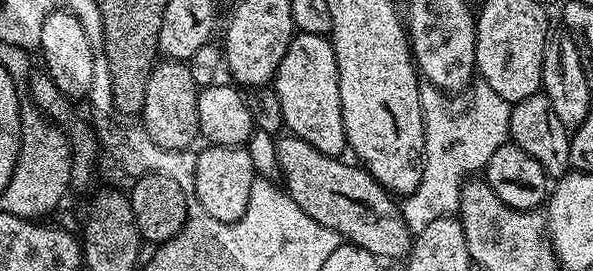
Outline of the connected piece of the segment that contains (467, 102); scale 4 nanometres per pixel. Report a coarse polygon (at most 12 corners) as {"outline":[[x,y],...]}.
{"outline":[[483,82],[422,83],[425,174],[404,197],[414,234],[510,143],[511,105]]}

